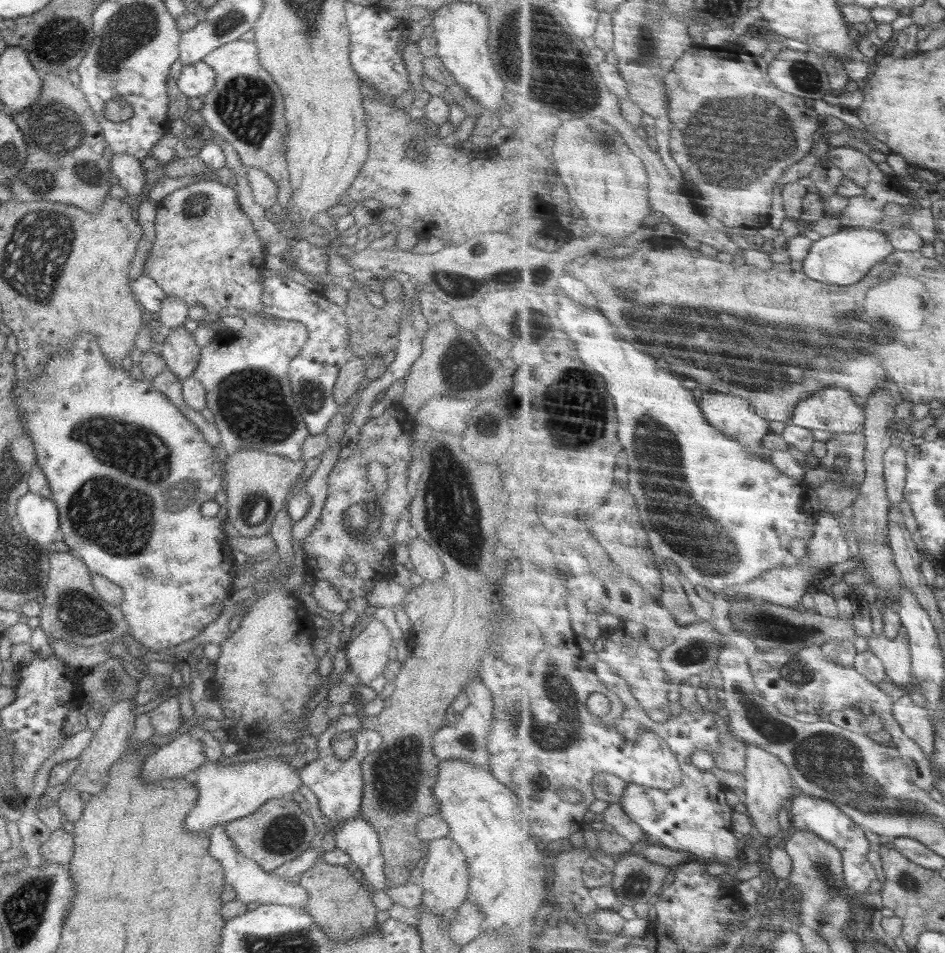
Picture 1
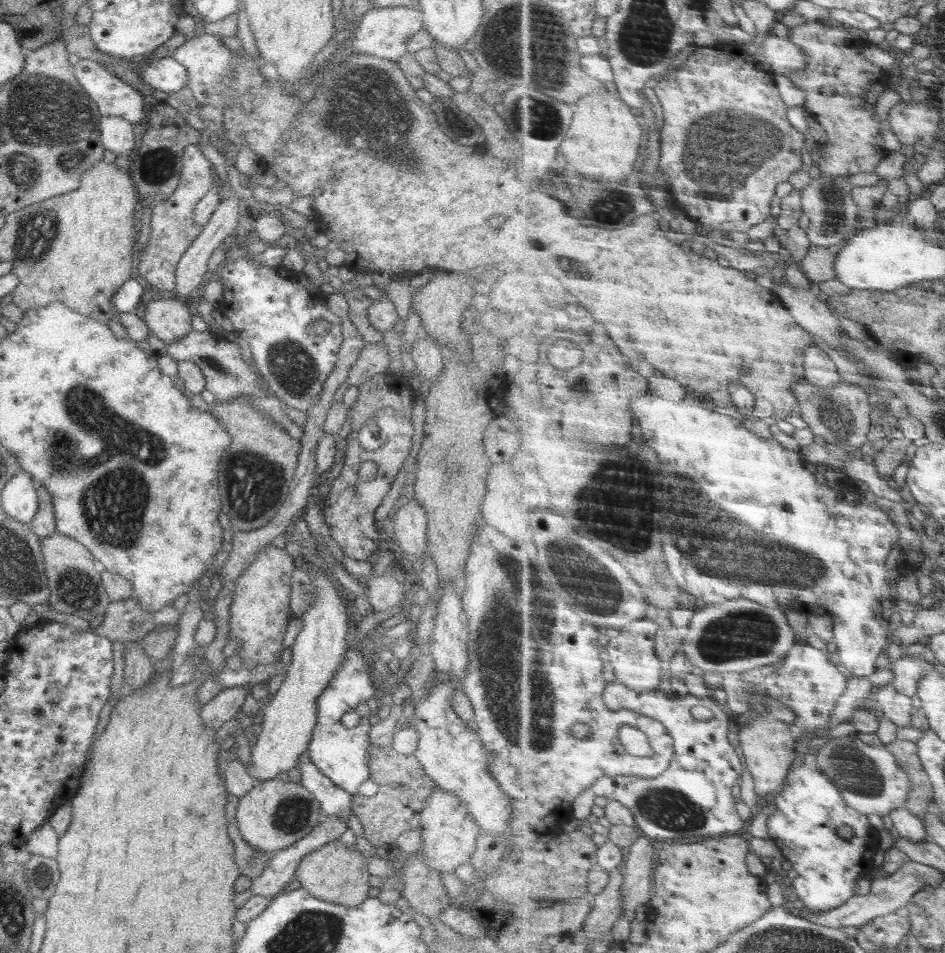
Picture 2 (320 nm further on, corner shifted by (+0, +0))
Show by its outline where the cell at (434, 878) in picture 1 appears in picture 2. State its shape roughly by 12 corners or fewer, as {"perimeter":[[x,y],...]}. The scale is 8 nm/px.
{"perimeter":[[456,796],[425,800],[418,853],[431,869],[470,862],[480,828]]}

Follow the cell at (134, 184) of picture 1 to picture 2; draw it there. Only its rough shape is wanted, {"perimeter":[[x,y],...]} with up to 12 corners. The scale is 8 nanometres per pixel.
{"perimeter":[[100,118],[105,150],[132,156],[136,129],[122,118]]}

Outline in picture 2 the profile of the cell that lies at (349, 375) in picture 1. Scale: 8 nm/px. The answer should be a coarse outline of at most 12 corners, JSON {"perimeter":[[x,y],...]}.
{"perimeter":[[383,341],[367,343],[351,366],[347,383],[358,387],[388,372]]}

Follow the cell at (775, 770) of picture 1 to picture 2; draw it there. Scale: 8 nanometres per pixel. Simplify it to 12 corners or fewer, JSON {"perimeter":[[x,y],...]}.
{"perimeter":[[765,713],[740,731],[761,802],[787,786],[798,757],[792,725]]}

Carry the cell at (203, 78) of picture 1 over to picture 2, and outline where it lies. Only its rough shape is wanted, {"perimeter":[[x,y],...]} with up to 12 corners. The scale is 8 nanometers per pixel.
{"perimeter":[[172,57],[146,61],[138,76],[162,92],[187,86],[187,70]]}

